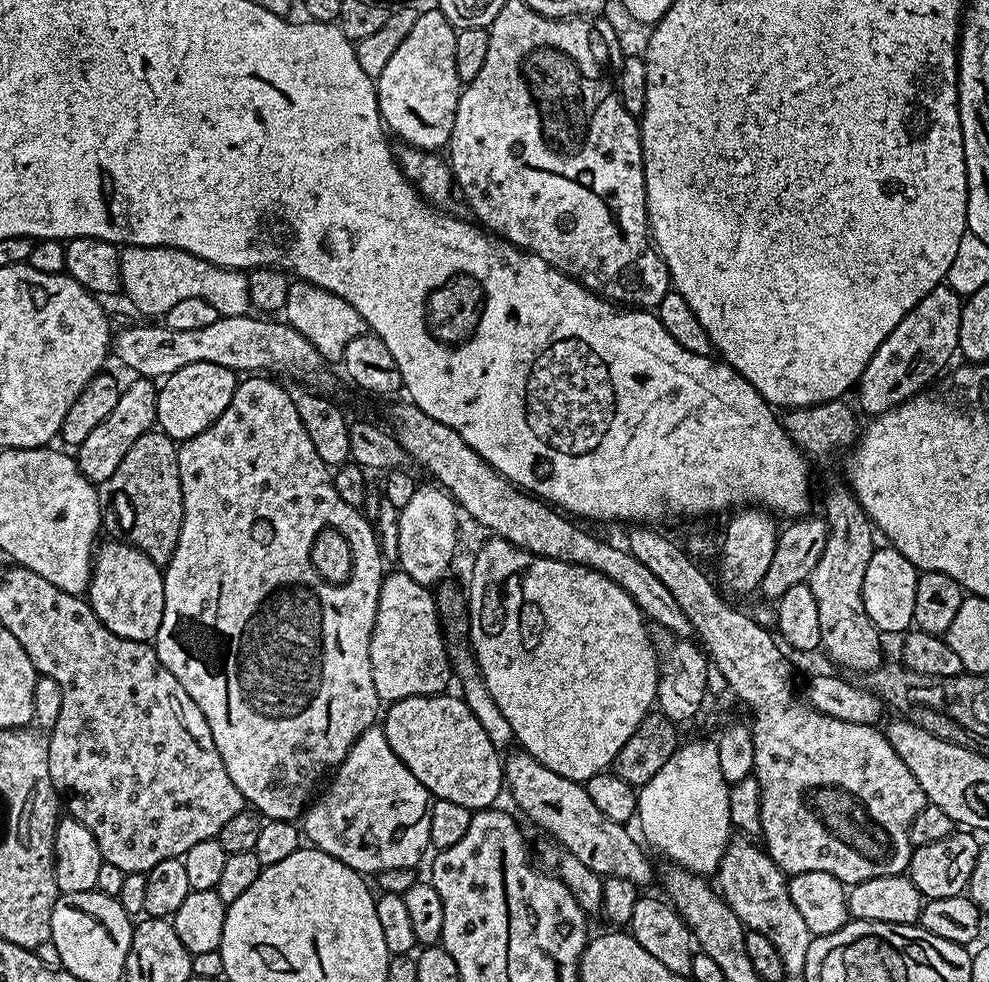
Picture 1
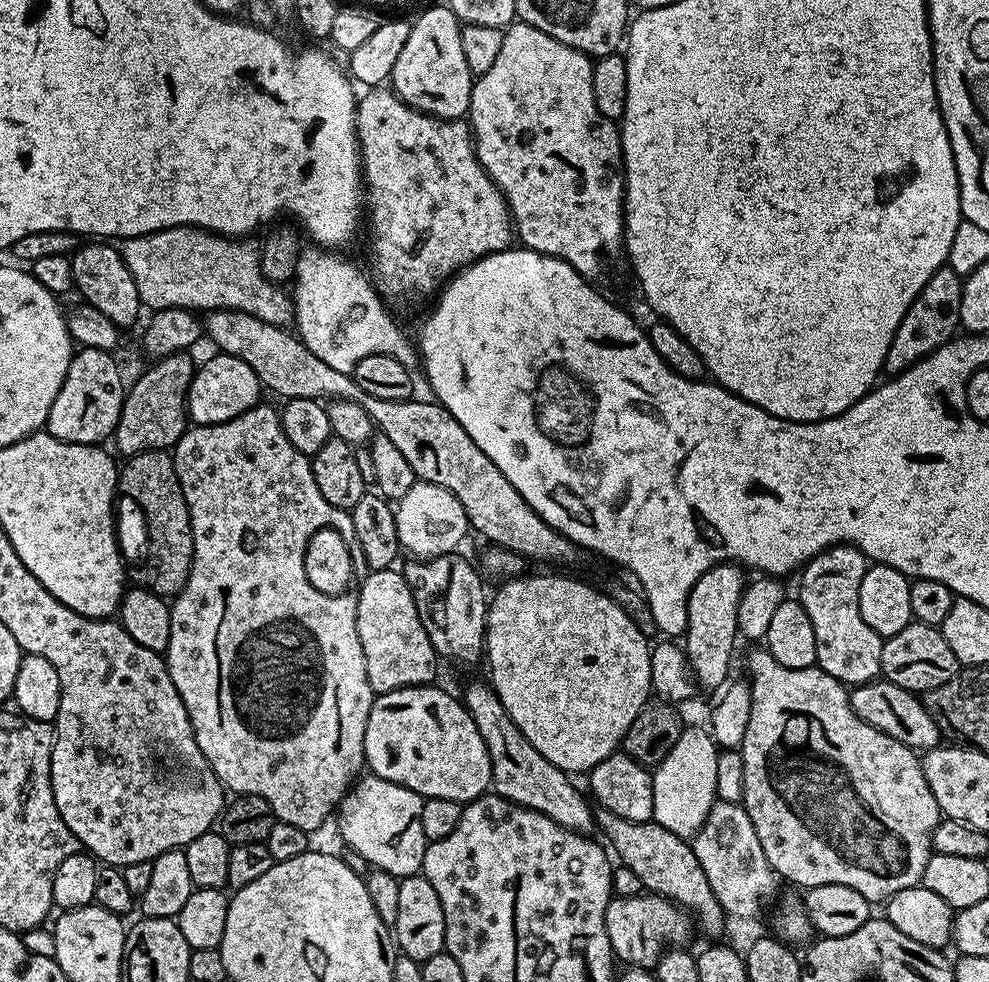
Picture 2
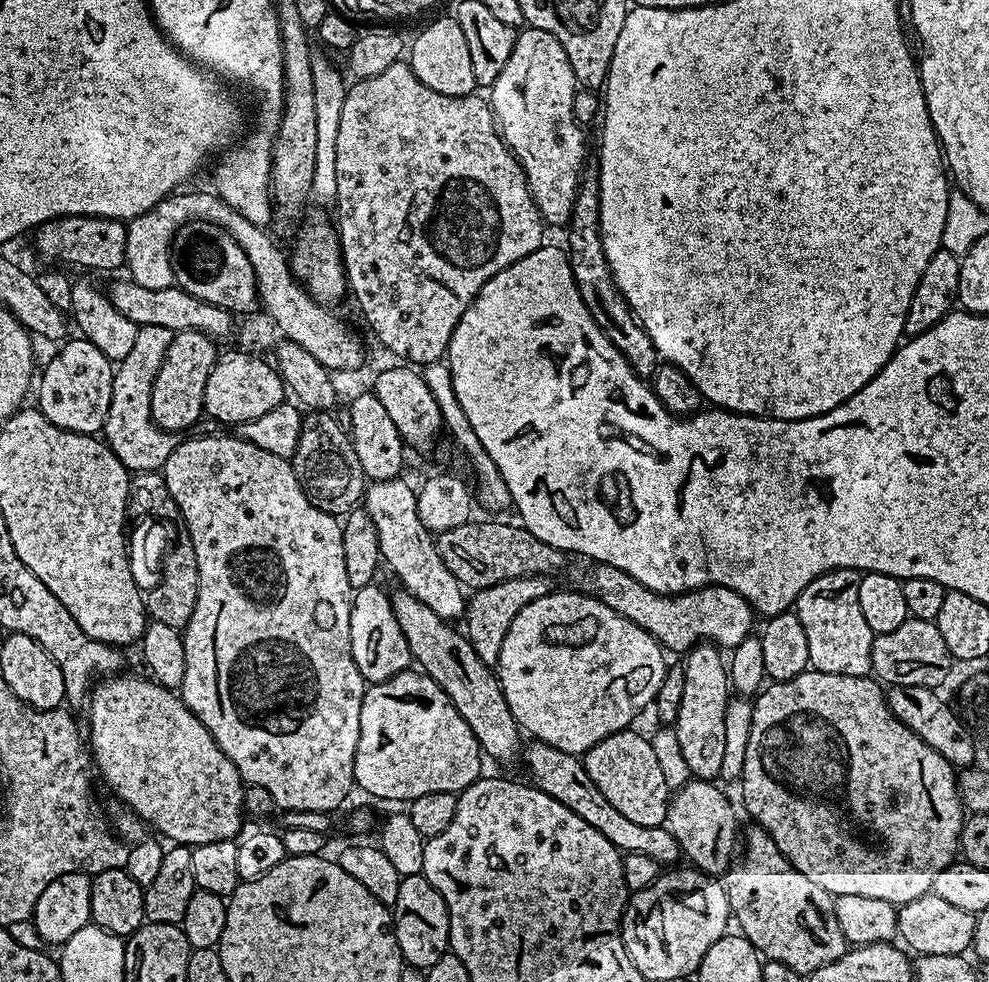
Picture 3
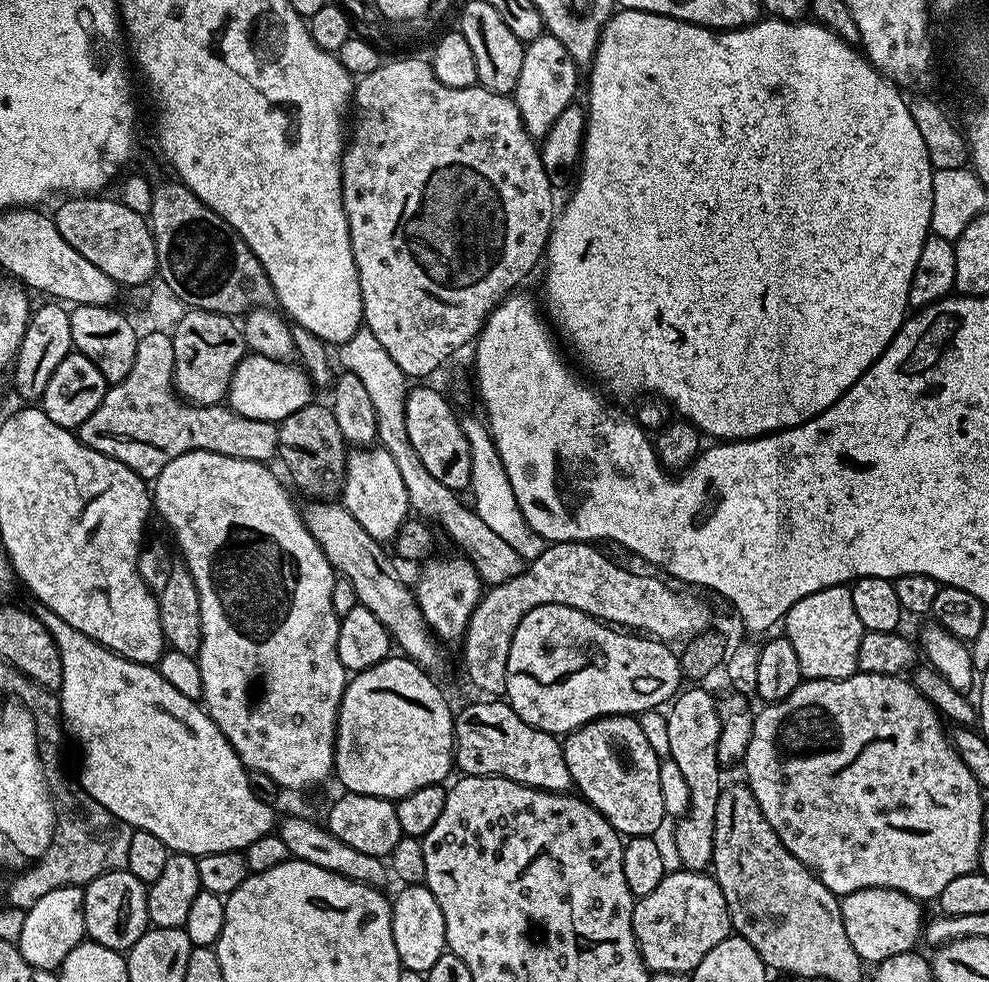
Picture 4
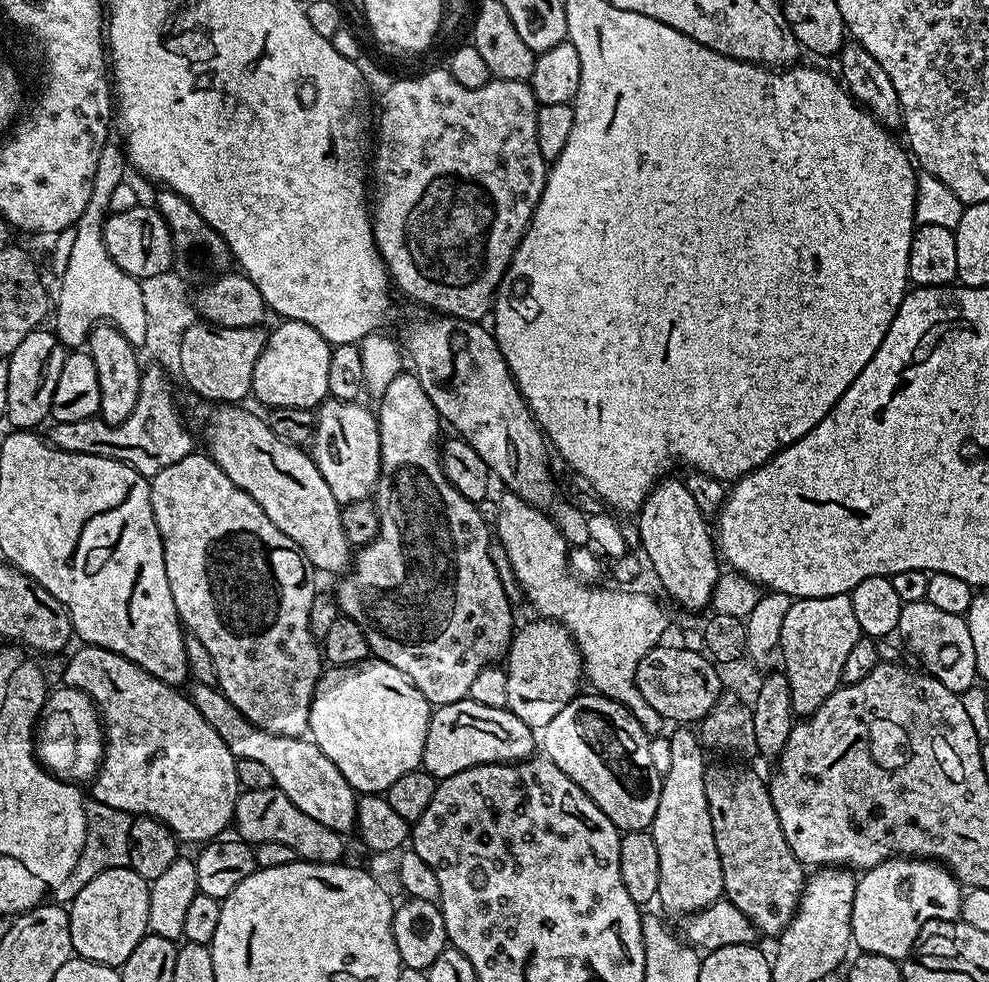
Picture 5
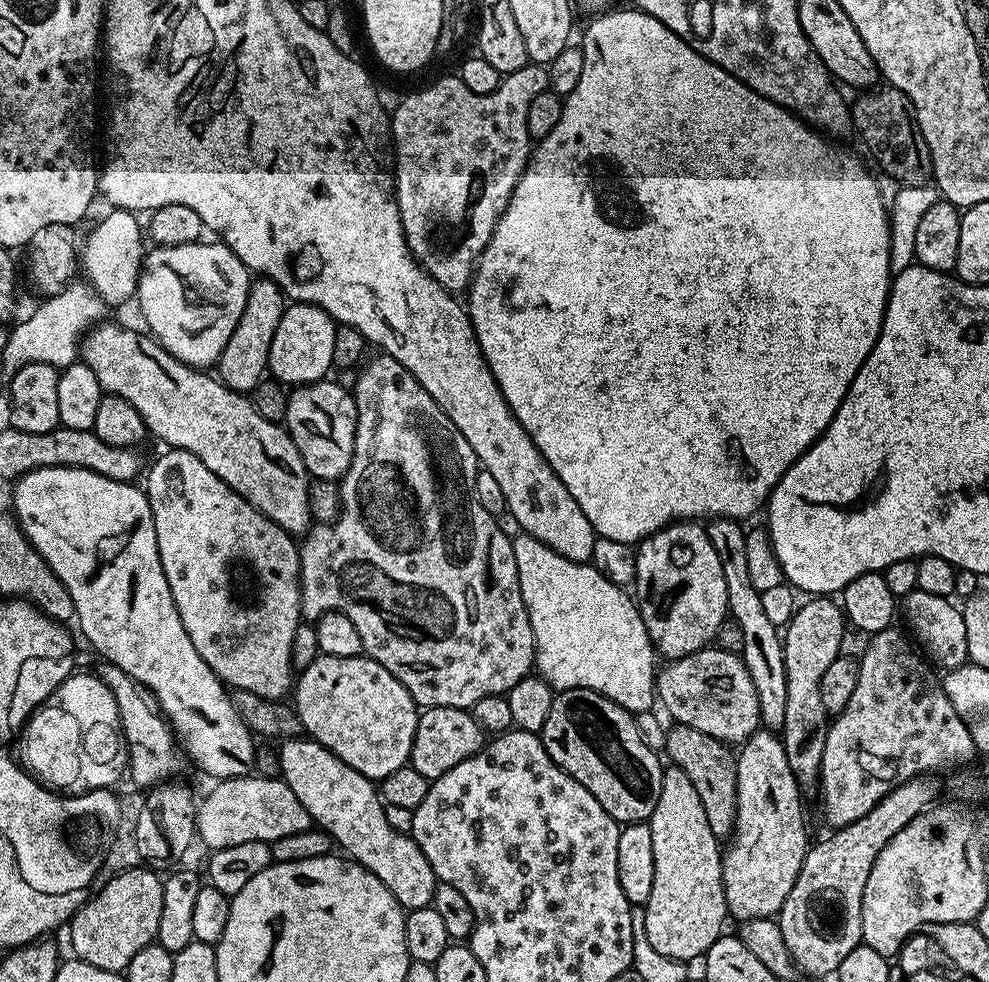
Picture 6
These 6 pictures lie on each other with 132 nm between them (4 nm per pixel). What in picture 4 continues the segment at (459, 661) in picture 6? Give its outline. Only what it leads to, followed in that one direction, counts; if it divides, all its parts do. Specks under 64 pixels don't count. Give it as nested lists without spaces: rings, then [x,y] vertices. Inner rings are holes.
[[[463,555],[448,556],[445,560],[432,558],[423,565],[424,577],[414,584],[416,600],[429,628],[441,641],[459,641],[468,629],[470,618],[482,595],[482,579],[470,559]]]

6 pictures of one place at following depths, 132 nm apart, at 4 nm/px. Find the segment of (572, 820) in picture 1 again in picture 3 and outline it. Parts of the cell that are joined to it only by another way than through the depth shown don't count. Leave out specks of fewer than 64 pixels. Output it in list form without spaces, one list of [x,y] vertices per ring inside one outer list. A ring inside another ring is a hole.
[[[396,590],[391,593],[392,609],[406,634],[406,646],[410,646],[413,661],[422,669],[425,676],[434,678],[438,686],[450,698],[450,702],[462,714],[466,726],[474,730],[481,753],[500,764],[508,764],[522,752],[522,729],[512,716],[510,706],[500,689],[497,673],[474,654],[474,646],[463,631],[455,632],[449,621],[438,618],[428,606],[415,600],[408,592]]]

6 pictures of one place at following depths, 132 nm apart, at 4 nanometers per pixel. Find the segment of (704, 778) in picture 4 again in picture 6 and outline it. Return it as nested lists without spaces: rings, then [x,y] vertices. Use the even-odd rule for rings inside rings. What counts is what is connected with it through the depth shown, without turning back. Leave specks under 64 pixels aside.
[[[675,766],[665,767],[662,794],[658,794],[658,806],[654,806],[650,823],[654,838],[654,886],[650,889],[648,903],[642,908],[646,918],[646,938],[650,938],[650,946],[654,946],[658,954],[666,954],[666,958],[699,961],[708,953],[710,946],[720,939],[725,931],[724,919],[729,919],[730,913],[724,897],[720,865],[722,844],[710,830],[710,822],[706,822],[702,798],[698,798],[698,790],[694,790],[694,782],[690,782],[686,770]]]

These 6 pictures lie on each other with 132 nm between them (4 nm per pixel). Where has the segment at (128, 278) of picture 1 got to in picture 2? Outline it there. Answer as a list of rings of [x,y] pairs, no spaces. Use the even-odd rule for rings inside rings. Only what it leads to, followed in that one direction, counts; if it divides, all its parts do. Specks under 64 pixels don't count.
[[[164,228],[161,232],[148,232],[145,236],[134,236],[125,239],[122,244],[122,255],[130,274],[134,274],[134,286],[138,286],[140,303],[145,309],[155,310],[157,308],[187,308],[189,310],[201,310],[204,308],[207,313],[223,310],[225,312],[245,312],[251,316],[257,316],[260,320],[265,320],[271,324],[288,326],[293,323],[294,309],[289,293],[279,284],[272,284],[262,274],[260,269],[260,253],[255,247],[244,244],[243,239],[229,238],[227,236],[217,236],[214,232],[209,232],[203,228]]]

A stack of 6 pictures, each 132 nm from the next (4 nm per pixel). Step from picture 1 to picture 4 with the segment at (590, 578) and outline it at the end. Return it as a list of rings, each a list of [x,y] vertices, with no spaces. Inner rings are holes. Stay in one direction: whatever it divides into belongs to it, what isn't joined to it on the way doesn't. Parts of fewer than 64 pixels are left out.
[[[543,604],[542,606],[535,607],[534,610],[528,611],[526,615],[523,616],[522,622],[518,624],[518,628],[514,630],[514,638],[510,642],[510,656],[506,662],[506,674],[512,672],[512,684],[506,682],[506,700],[507,703],[512,705],[512,708],[519,714],[524,721],[530,725],[534,726],[538,730],[542,730],[543,732],[551,732],[553,734],[567,734],[575,730],[576,728],[581,728],[584,724],[589,724],[592,720],[597,720],[598,718],[602,718],[603,716],[630,716],[635,715],[638,716],[641,712],[653,711],[659,709],[662,703],[669,703],[681,689],[683,683],[683,675],[680,668],[680,659],[679,655],[674,651],[672,652],[669,648],[671,648],[667,643],[663,641],[659,641],[653,637],[649,637],[644,634],[633,634],[628,630],[621,630],[619,627],[605,624],[602,620],[597,620],[595,616],[591,616],[590,614],[586,614],[584,611],[574,610],[573,607],[570,606],[558,606],[557,604]]]

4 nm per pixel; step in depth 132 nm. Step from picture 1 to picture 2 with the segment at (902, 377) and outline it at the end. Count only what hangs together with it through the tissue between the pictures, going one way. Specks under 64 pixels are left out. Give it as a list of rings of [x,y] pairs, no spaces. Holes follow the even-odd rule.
[[[949,266],[939,268],[932,275],[930,282],[926,282],[926,286],[922,286],[922,290],[914,298],[910,310],[906,310],[890,342],[890,350],[886,350],[885,373],[905,372],[907,368],[914,366],[957,335],[960,328],[960,303],[963,289],[962,277]]]

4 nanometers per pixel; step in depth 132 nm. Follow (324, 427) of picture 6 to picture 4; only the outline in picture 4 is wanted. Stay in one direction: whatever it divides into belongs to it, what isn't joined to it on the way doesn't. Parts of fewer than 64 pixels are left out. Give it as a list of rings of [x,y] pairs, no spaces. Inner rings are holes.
[[[369,446],[356,448],[347,453],[345,462],[345,478],[342,491],[342,503],[350,514],[378,541],[395,541],[400,535],[400,528],[409,519],[410,509],[406,482],[402,482],[402,474],[394,463],[394,458],[384,448]]]

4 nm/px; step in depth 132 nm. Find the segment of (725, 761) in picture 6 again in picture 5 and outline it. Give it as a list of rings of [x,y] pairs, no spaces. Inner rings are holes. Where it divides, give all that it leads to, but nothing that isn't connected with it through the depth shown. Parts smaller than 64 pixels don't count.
[[[712,764],[704,770],[706,782],[706,806],[710,806],[710,826],[714,826],[714,846],[718,846],[718,858],[722,862],[722,882],[724,896],[756,927],[757,933],[764,932],[771,938],[779,937],[787,928],[796,904],[800,901],[800,892],[806,879],[805,865],[801,864],[790,850],[774,810],[774,802],[768,793],[768,784],[752,768],[743,768],[740,764]]]

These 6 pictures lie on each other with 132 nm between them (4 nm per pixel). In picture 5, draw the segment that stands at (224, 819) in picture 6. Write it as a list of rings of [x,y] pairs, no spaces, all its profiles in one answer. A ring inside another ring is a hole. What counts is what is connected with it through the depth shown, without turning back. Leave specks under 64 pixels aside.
[[[278,787],[241,791],[236,804],[235,828],[235,835],[253,846],[267,840],[286,842],[286,846],[290,846],[290,850],[294,850],[304,862],[334,864],[345,859],[345,837],[330,830],[330,826],[322,826],[322,822],[310,818],[310,814],[302,814],[302,810],[298,810],[298,806],[294,806],[294,802],[290,802],[290,798],[286,798]]]

